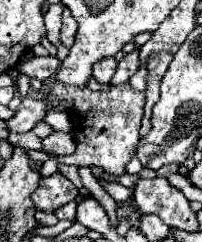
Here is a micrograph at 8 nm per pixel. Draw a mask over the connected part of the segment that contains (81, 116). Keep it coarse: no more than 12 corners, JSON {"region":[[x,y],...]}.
{"region":[[131,84],[51,86],[77,150],[63,164],[125,174],[139,142],[145,94]]}

